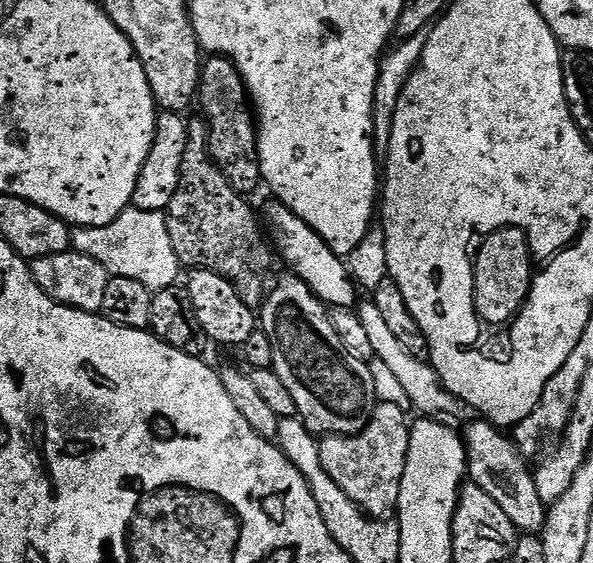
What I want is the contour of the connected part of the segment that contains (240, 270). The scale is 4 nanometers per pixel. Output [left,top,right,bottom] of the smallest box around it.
[165,120,275,311]

